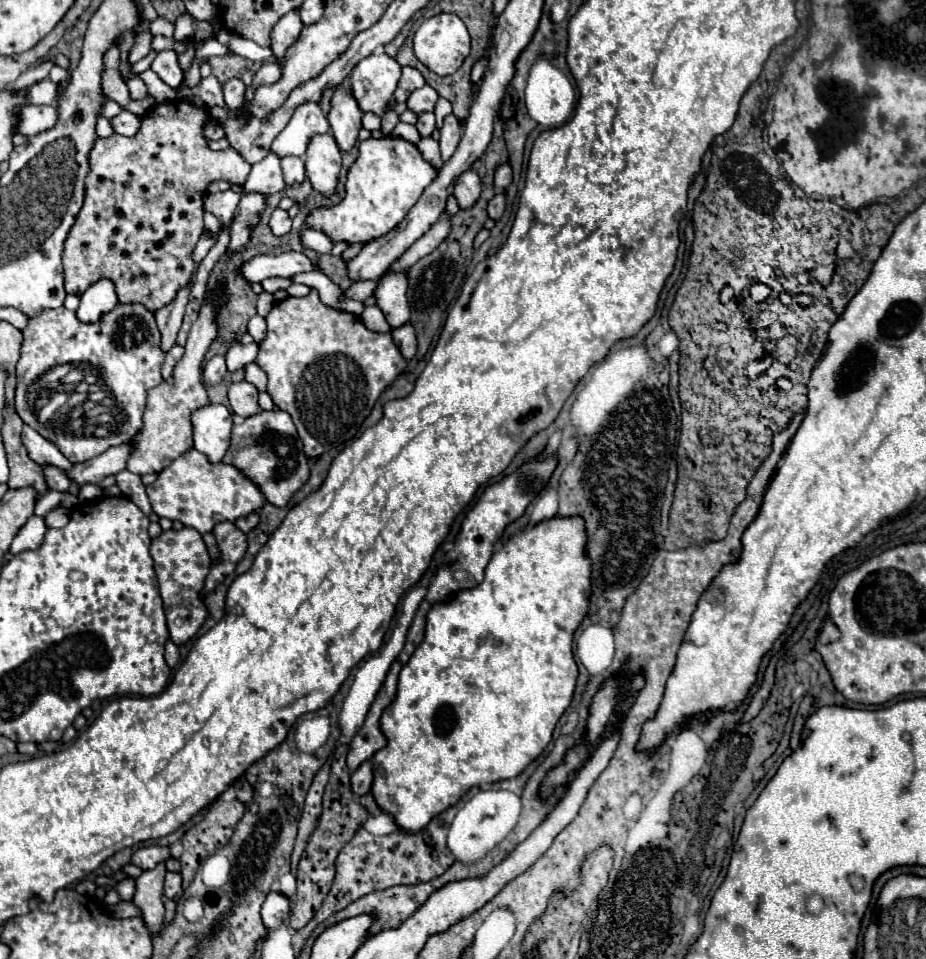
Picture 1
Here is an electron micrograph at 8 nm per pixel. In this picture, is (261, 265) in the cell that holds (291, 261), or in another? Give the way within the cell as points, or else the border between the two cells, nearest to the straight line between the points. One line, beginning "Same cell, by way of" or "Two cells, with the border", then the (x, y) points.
Same cell, by way of (276, 263)

